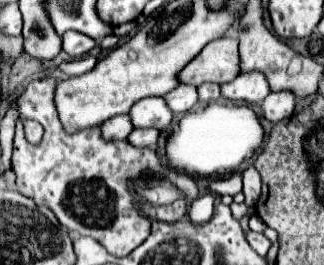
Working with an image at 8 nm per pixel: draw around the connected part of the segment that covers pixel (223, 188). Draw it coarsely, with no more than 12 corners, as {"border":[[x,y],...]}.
{"border":[[241,170],[217,182],[217,192],[235,196],[241,192]]}

